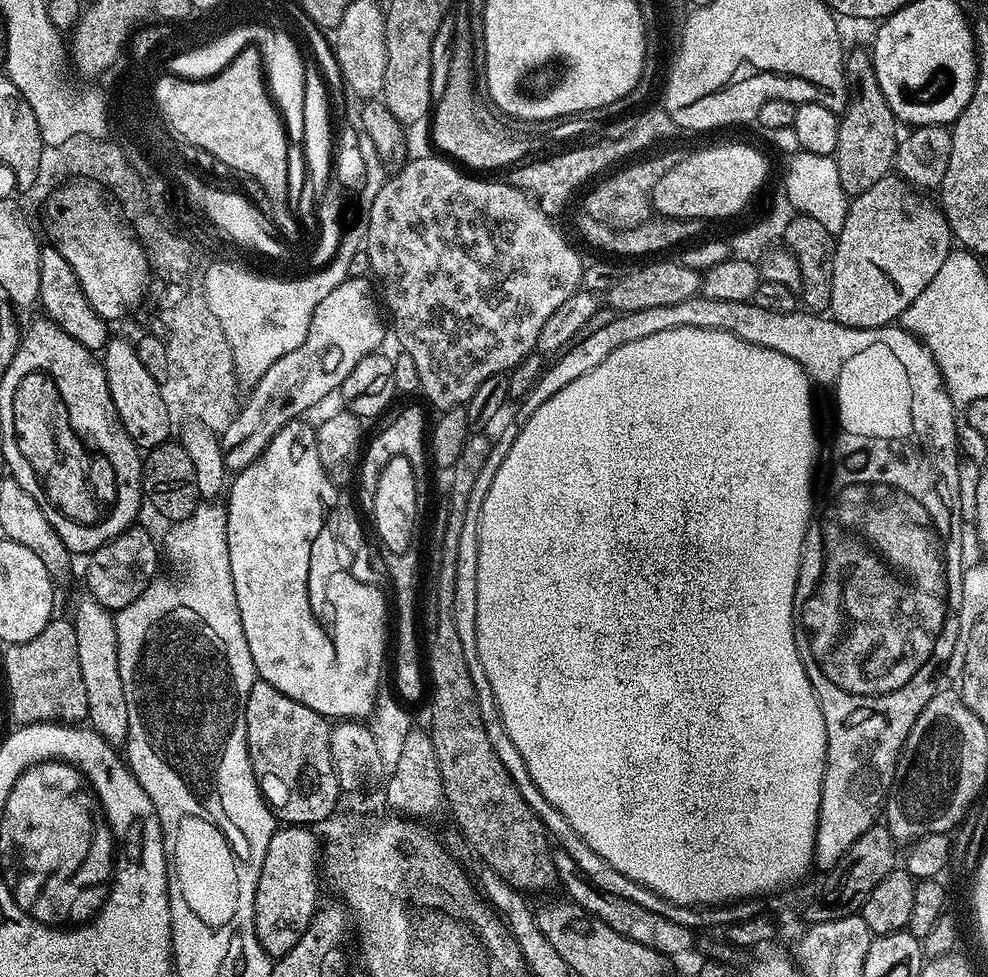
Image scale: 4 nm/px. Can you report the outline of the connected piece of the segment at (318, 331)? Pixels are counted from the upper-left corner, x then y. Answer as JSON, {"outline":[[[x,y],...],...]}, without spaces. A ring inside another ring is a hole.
{"outline":[[[348,277],[334,290],[330,290],[315,307],[303,346],[295,352],[285,352],[281,355],[255,384],[245,399],[238,417],[227,427],[221,439],[222,456],[227,471],[237,472],[252,464],[264,452],[265,446],[273,440],[274,434],[282,426],[288,425],[291,420],[299,419],[310,407],[320,403],[331,393],[333,395],[362,358],[368,357],[370,353],[377,352],[384,346],[388,330],[377,293],[375,296],[369,282],[371,281],[367,277]]]}

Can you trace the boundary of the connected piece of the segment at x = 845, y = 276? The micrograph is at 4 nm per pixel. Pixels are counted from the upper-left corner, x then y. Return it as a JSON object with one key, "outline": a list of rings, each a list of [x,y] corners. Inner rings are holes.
{"outline":[[[899,175],[883,176],[870,190],[859,193],[848,207],[846,222],[836,236],[834,274],[832,275],[831,315],[840,324],[851,328],[887,328],[930,286],[934,274],[942,270],[949,252],[954,248],[952,228],[943,207],[935,199],[927,200]]]}

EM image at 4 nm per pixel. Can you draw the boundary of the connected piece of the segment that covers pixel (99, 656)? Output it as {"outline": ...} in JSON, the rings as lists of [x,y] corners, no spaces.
{"outline":[[[83,598],[76,604],[76,616],[72,625],[78,642],[78,666],[82,666],[82,682],[86,682],[88,703],[87,723],[108,739],[113,746],[120,746],[128,739],[128,711],[126,690],[122,690],[122,674],[118,674],[118,634],[111,611],[91,598]]]}

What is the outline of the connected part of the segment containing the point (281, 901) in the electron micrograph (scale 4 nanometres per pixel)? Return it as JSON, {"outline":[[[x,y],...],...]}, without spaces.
{"outline":[[[308,826],[277,827],[262,862],[254,898],[254,926],[262,950],[266,950],[266,954],[273,958],[282,957],[298,946],[298,938],[306,934],[318,903],[316,876],[318,880],[322,843],[312,832],[315,831]]]}

